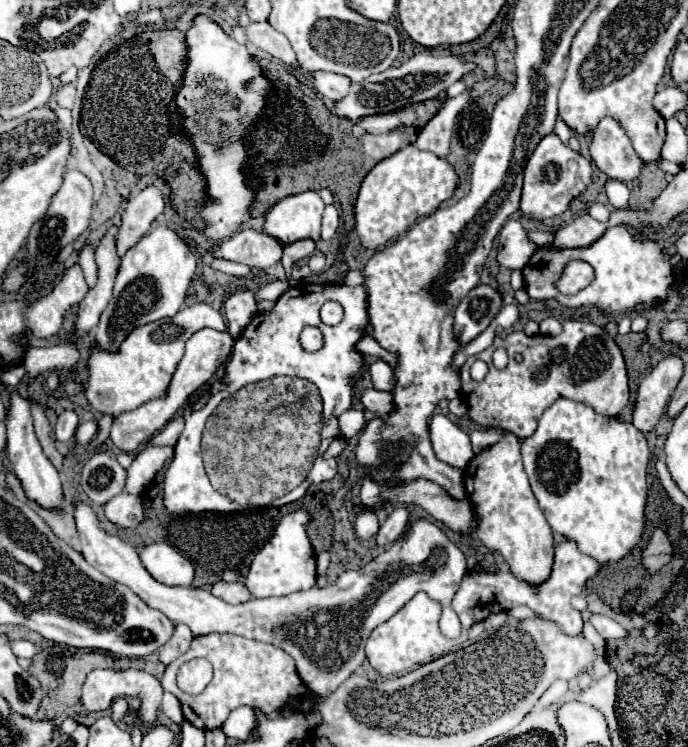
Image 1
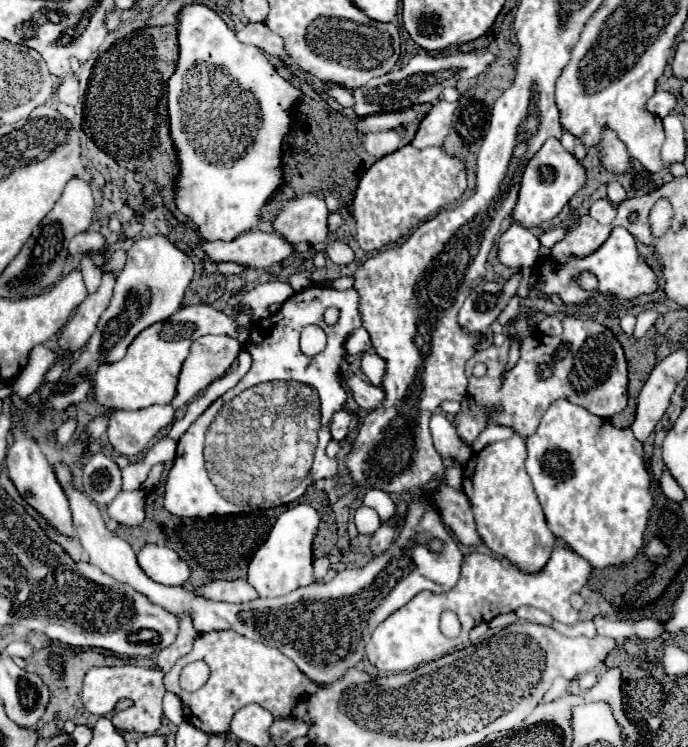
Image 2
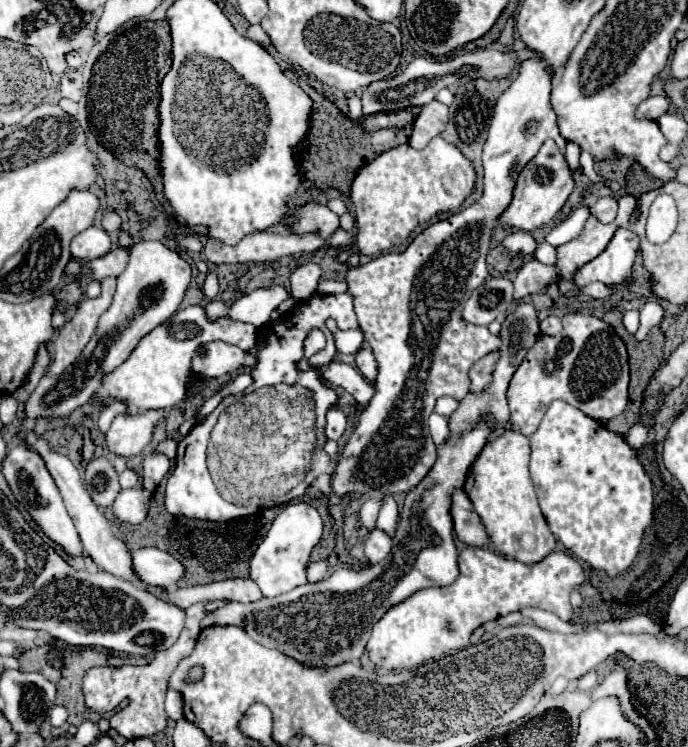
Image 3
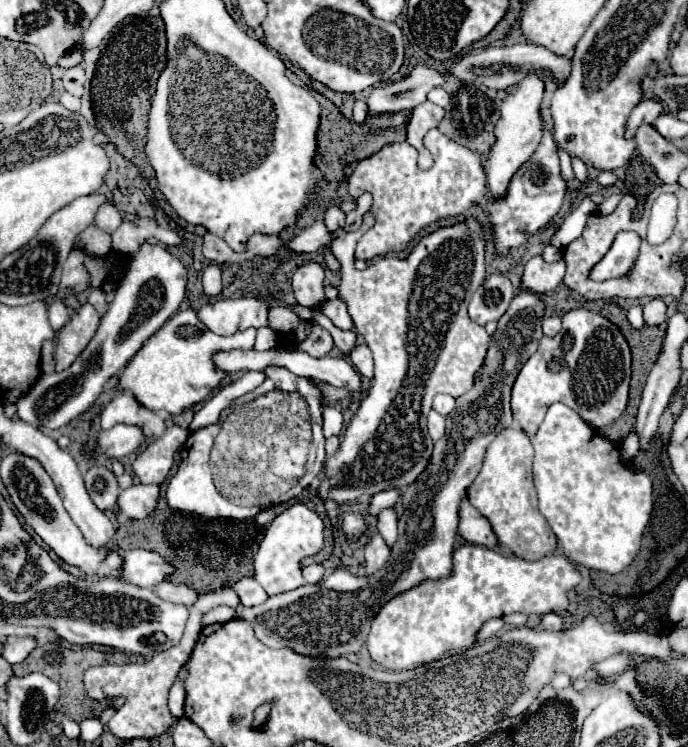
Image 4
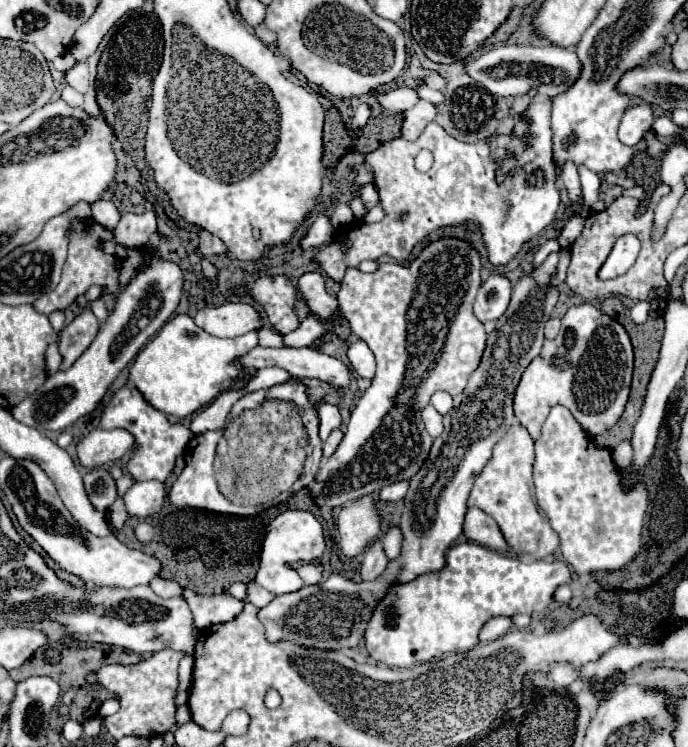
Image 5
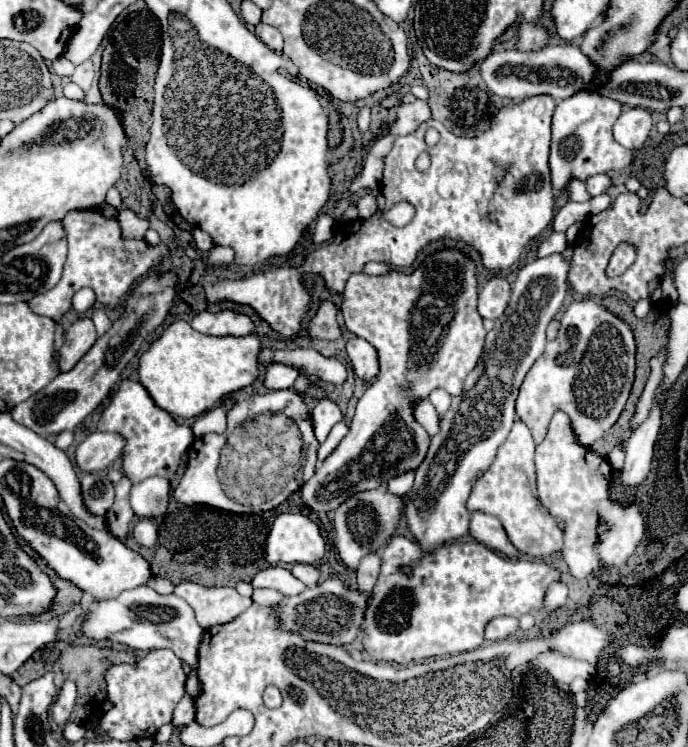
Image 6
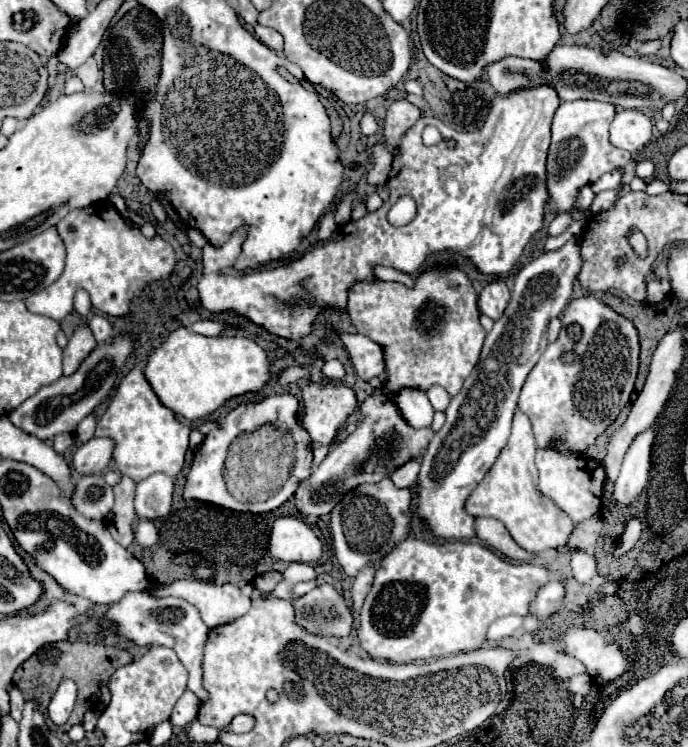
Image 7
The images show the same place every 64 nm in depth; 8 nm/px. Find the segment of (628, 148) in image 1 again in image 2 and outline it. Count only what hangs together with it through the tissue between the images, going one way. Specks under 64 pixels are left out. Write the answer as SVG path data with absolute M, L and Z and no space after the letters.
M604 130L602 144L600 144L600 152L602 152L602 156L600 156L602 166L608 172L622 174L622 172L628 170L628 164L630 164L628 150L624 148L624 144L620 144L620 140L616 140L616 134L614 132Z

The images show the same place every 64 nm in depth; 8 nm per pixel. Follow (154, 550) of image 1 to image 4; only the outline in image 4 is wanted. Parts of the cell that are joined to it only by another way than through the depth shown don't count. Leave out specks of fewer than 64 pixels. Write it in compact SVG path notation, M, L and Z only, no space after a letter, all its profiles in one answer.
M120 550L120 556L122 566L118 570L118 578L134 586L150 588L174 572L174 568L156 552Z

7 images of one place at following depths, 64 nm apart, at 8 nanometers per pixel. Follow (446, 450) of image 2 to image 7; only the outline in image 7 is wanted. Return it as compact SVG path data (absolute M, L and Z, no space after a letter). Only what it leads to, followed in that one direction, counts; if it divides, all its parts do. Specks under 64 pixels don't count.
M402 388L394 396L394 404L398 406L400 416L412 426L412 428L424 428L432 424L434 408L420 388Z

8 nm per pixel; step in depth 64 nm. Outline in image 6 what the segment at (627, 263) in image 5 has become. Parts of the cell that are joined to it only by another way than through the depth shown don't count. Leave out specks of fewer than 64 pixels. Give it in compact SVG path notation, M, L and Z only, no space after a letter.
M620 244L620 248L616 248L616 252L612 254L612 260L608 264L608 276L620 276L636 258L634 252L636 250L630 244Z

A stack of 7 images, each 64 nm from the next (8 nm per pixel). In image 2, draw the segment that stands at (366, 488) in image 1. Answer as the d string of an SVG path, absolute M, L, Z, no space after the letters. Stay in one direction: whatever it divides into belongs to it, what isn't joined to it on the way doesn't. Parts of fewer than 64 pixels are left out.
M368 490L366 496L364 496L364 504L368 506L374 506L378 516L380 516L380 522L388 522L390 518L394 518L396 514L396 506L394 506L394 500L390 498L390 494L386 492L380 492L380 490Z

